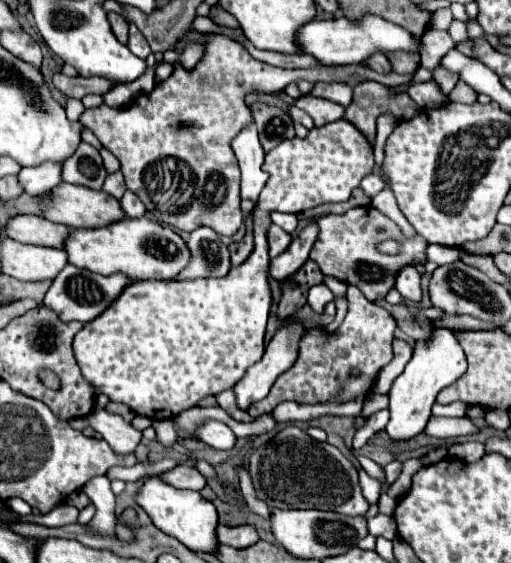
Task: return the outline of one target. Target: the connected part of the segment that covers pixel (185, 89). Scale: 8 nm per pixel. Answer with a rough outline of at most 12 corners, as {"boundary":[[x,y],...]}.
{"boundary":[[209,35],[125,109],[81,123],[127,189],[181,231],[243,223],[231,141],[249,91],[293,81],[385,87],[363,65],[279,69]]}

